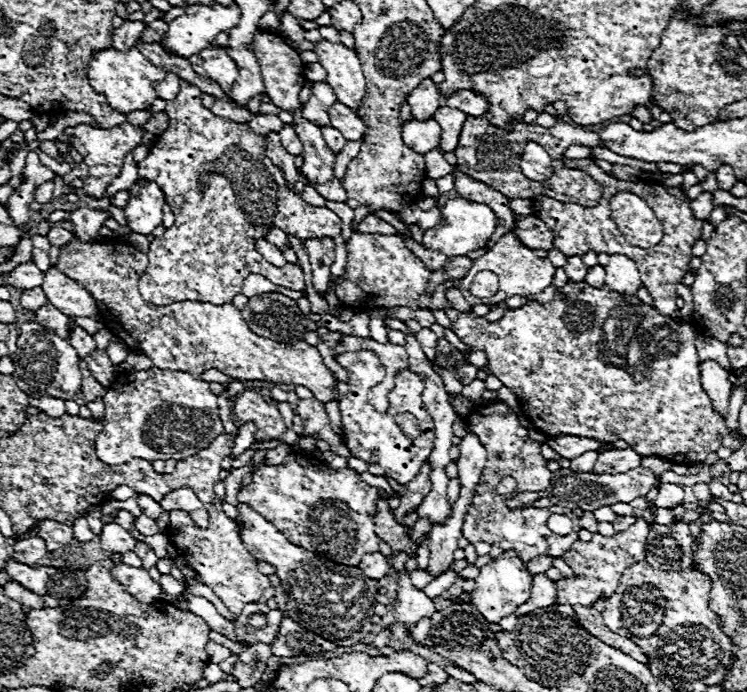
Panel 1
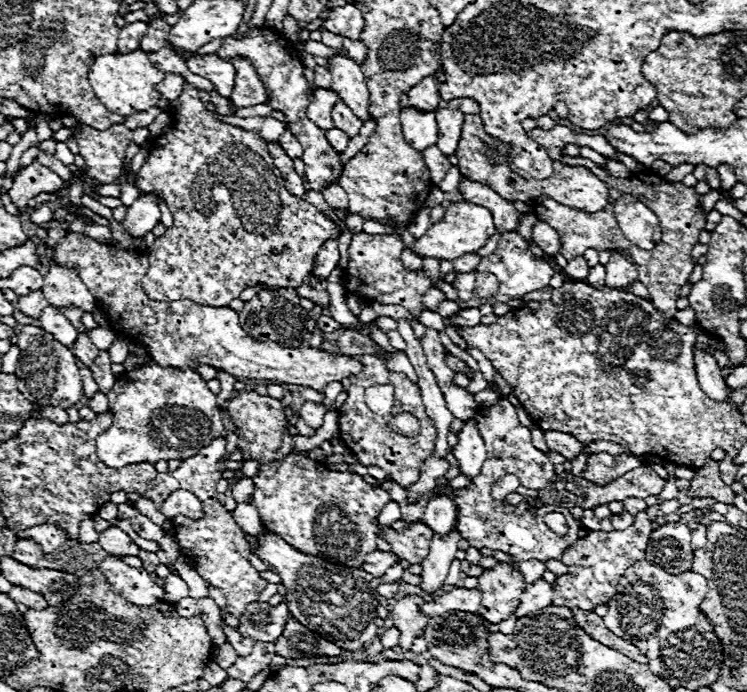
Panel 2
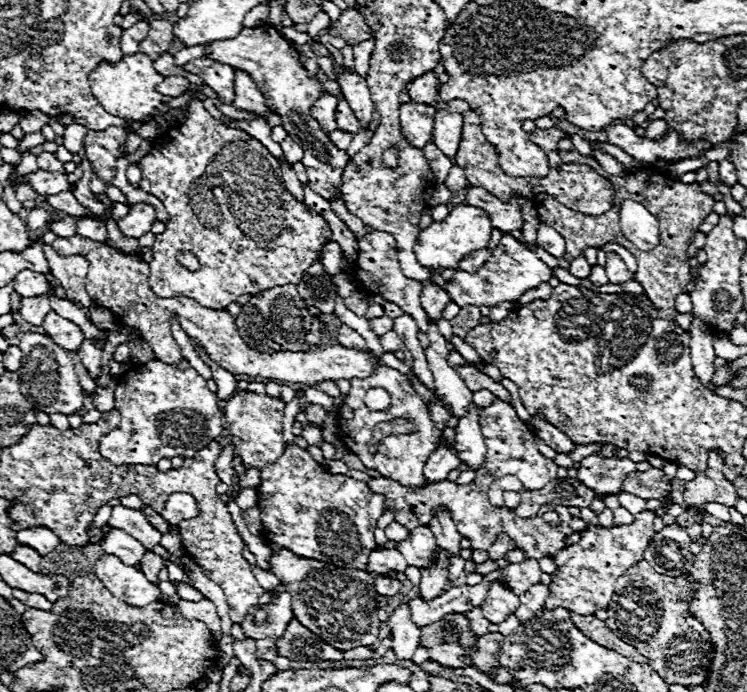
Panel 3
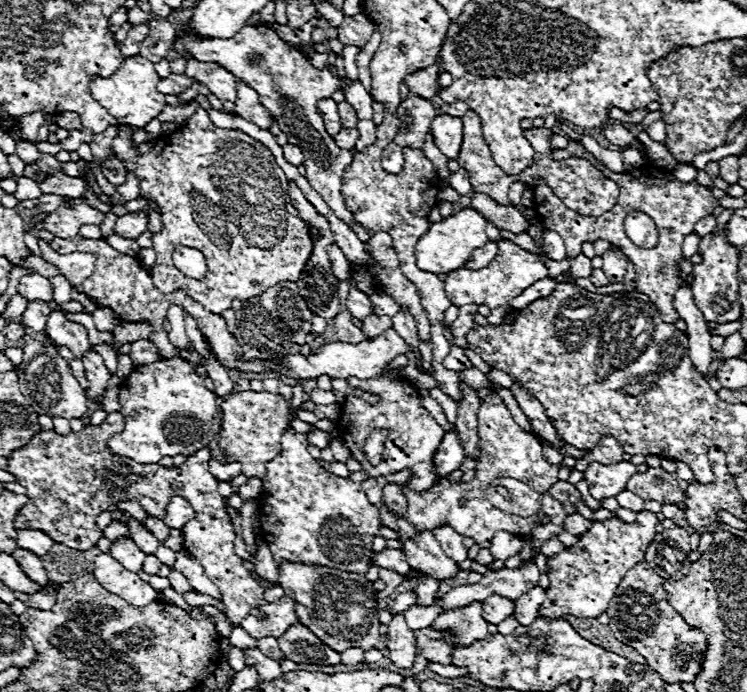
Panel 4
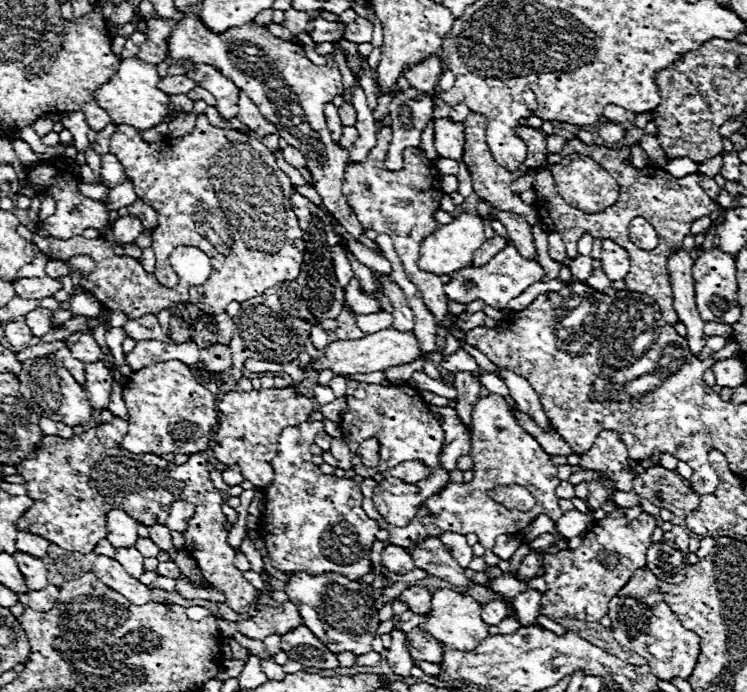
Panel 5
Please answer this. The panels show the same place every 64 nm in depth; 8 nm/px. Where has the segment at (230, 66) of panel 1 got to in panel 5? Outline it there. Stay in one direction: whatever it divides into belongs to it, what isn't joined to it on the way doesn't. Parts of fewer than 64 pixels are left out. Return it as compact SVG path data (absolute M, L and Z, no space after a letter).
M192 64L192 68L186 72L196 80L196 84L204 90L208 90L216 98L216 108L218 112L232 120L238 114L238 88L228 80L222 72L208 64Z

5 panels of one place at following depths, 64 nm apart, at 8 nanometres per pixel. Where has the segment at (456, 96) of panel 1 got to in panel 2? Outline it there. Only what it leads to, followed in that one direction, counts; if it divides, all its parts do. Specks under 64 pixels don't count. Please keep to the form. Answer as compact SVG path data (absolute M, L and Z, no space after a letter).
M456 98L448 102L448 108L452 110L460 110L464 114L480 114L480 106L476 104L476 100L468 100L468 98Z

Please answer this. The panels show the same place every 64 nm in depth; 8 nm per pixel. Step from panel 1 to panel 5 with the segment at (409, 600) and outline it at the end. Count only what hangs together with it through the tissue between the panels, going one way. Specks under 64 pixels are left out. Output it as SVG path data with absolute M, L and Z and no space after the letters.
M394 626L392 632L390 632L390 636L392 636L392 646L388 648L388 652L386 652L384 658L388 658L388 664L394 670L394 674L408 676L410 668L414 666L414 658L410 656L406 632Z

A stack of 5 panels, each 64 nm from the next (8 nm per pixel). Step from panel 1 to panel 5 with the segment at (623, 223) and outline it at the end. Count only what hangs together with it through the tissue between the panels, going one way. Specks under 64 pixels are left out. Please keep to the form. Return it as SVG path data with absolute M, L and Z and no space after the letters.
M642 216L632 218L632 224L630 224L628 230L630 230L630 240L632 240L638 248L649 251L658 245L658 235L654 227L648 220L644 220Z

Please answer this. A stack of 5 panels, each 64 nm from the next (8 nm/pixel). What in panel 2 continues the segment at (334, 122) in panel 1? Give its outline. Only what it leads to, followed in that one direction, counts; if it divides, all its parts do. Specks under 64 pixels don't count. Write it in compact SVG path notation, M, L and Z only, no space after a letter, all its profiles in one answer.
M338 102L336 108L332 108L332 122L334 122L334 128L340 128L350 138L354 138L364 126L364 122L344 102Z

